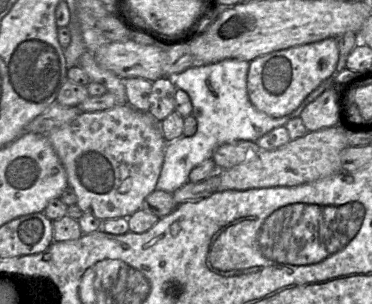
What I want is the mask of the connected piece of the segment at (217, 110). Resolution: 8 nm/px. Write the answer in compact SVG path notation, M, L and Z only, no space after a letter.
M226 59L208 65L194 65L173 78L178 89L184 90L192 102L192 116L197 120L197 132L190 137L180 138L166 143L162 170L156 189L173 194L188 183L192 169L207 159L212 159L214 151L221 145L246 140L256 142L271 130L285 126L291 119L300 117L304 108L331 88L339 74L337 69L312 91L299 107L283 117L271 117L257 110L251 103L247 92L249 62L238 59Z

